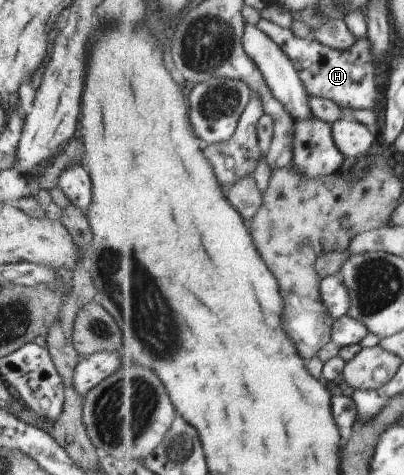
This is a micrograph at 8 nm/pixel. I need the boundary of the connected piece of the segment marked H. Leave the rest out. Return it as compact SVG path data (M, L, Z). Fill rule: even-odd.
M264 17L258 23L258 27L267 32L289 54L311 95L337 101L343 109L376 111L379 109L378 104L382 97L370 38L363 38L349 50L337 50L325 47L313 35L303 40L295 36L291 28L283 28Z

